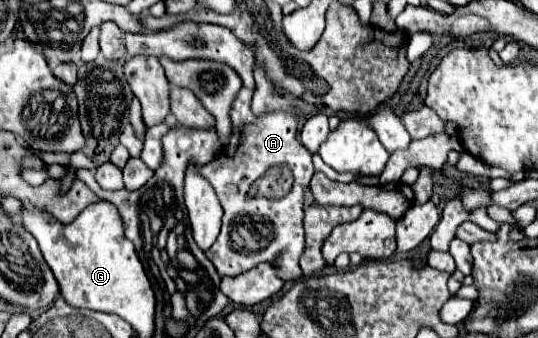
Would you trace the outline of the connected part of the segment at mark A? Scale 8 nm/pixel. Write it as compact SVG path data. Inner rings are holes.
M242 86L238 92L234 104L232 104L232 138L230 144L224 146L222 154L216 156L216 160L204 164L200 168L200 174L206 176L206 180L216 190L216 196L222 204L224 218L222 218L222 232L216 238L216 242L210 246L206 256L216 266L220 276L238 276L250 268L254 268L260 262L270 262L278 252L284 252L278 274L286 282L294 282L302 278L300 270L300 256L304 254L304 196L310 184L310 178L314 174L312 156L308 156L308 150L300 144L296 132L298 132L298 118L288 112L270 112L260 118L256 118L250 110L254 90L248 90ZM270 168L290 168L294 176L294 184L286 198L282 200L266 200L256 198L248 200L248 188L254 180L262 178Z

